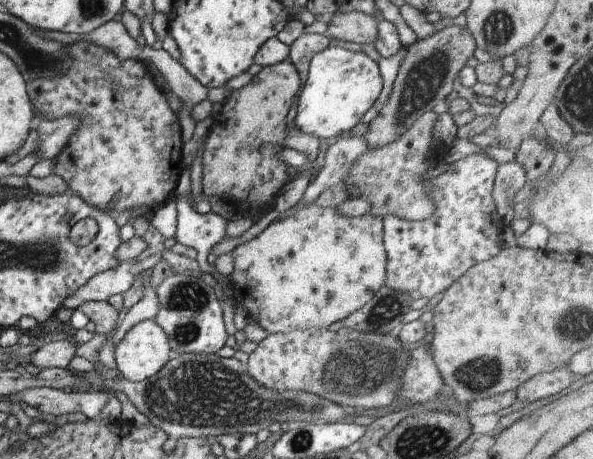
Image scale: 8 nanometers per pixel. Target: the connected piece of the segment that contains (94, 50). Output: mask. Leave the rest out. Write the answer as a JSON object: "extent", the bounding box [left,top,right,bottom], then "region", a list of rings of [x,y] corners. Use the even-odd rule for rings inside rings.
{"extent":[25,41,183,213],"region":[[[76,41],[65,44],[65,47],[67,48],[70,60],[72,60],[72,62],[75,60],[76,68],[72,66],[68,73],[60,73],[59,76],[54,76],[52,79],[48,79],[47,77],[44,79],[32,79],[25,83],[28,98],[30,99],[32,108],[37,112],[38,118],[55,119],[69,114],[78,115],[80,119],[80,124],[77,125],[76,130],[69,136],[67,143],[56,156],[54,156],[56,158],[56,165],[52,173],[58,174],[67,184],[68,188],[76,193],[88,206],[94,207],[95,209],[100,210],[104,208],[104,206],[118,194],[118,201],[114,206],[114,210],[119,213],[123,211],[135,211],[136,209],[147,209],[148,211],[155,212],[158,208],[162,207],[161,205],[164,205],[171,196],[174,196],[177,180],[182,173],[180,148],[182,148],[183,143],[180,140],[180,131],[176,115],[170,111],[170,108],[166,105],[164,94],[156,87],[150,71],[146,70],[140,61],[132,59],[118,60],[110,51],[85,42]]]}

